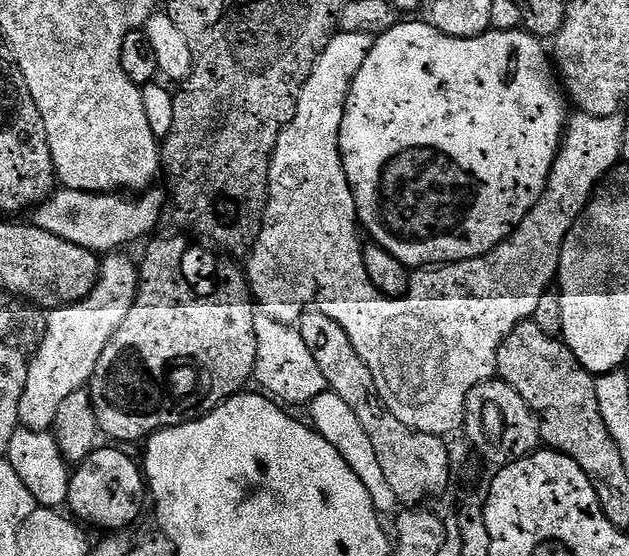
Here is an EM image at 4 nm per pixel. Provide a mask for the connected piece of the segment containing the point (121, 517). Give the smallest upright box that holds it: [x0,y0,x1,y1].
[68,446,148,528]

